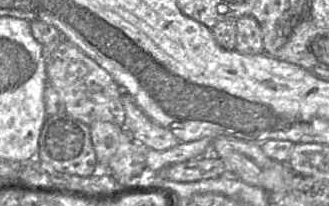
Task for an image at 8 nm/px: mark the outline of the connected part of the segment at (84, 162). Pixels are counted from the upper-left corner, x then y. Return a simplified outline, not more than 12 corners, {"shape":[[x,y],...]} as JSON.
{"shape":[[66,112],[46,118],[37,158],[48,172],[90,176],[89,126]]}

